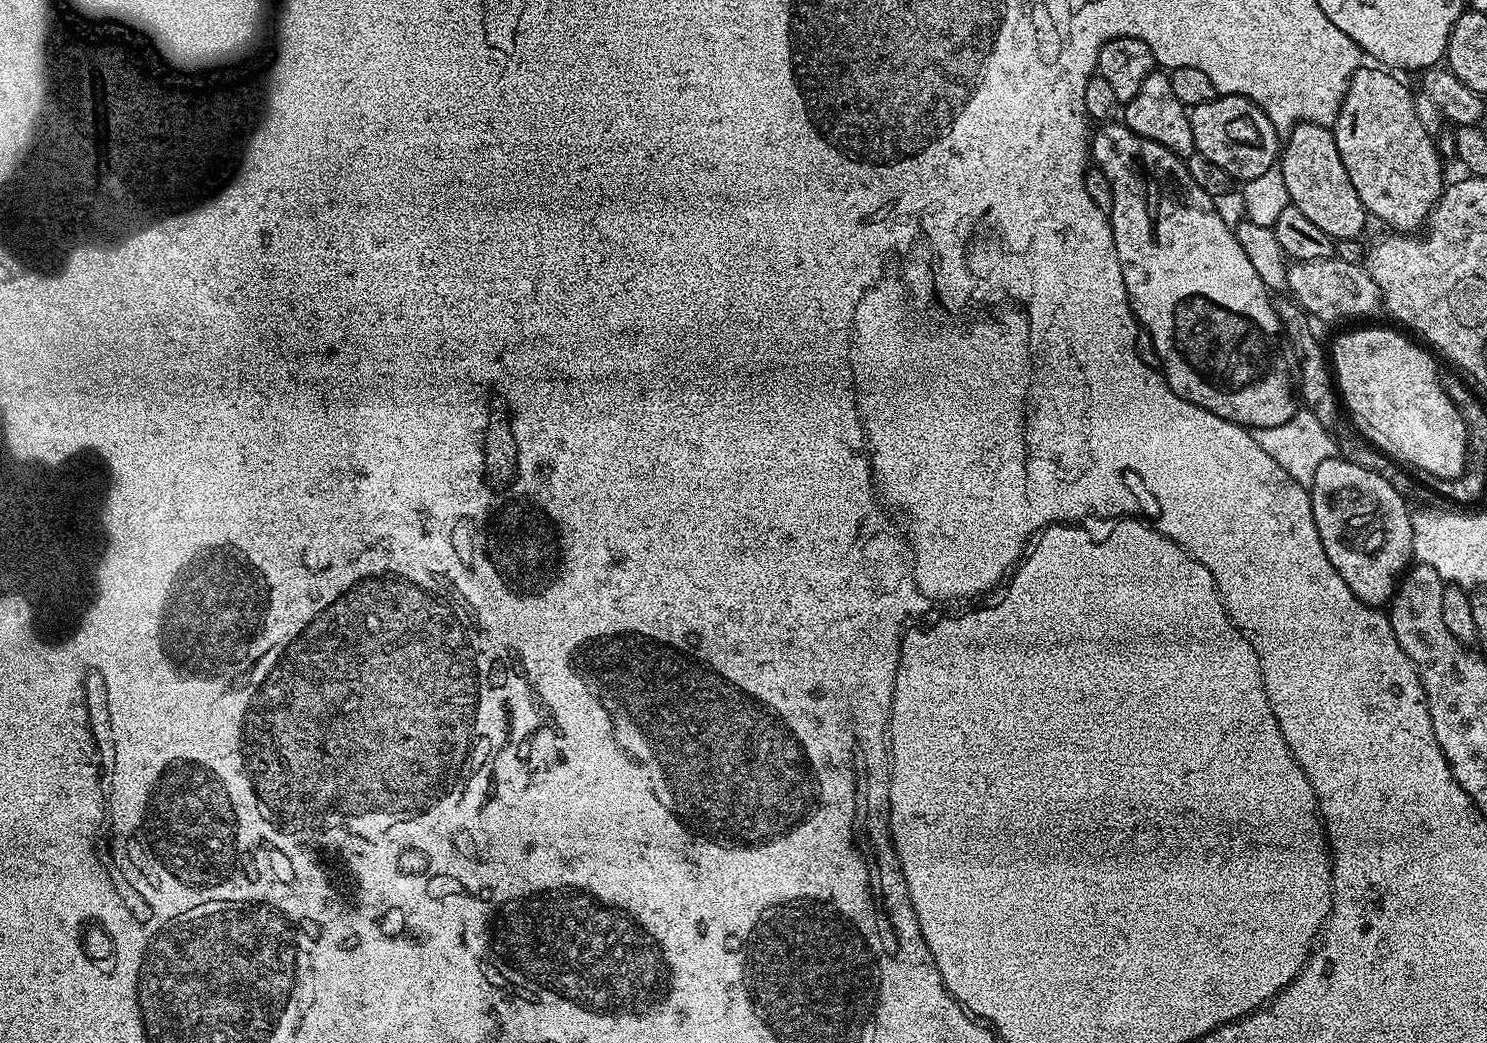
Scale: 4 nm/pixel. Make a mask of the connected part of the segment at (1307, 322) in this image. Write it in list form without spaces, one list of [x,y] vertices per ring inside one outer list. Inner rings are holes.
[[[1280,294],[1275,297],[1276,313],[1284,323],[1284,333],[1288,341],[1296,349],[1296,362],[1298,365],[1298,392],[1302,397],[1302,404],[1305,409],[1312,412],[1318,422],[1326,429],[1335,429],[1336,419],[1342,416],[1342,404],[1338,399],[1338,389],[1334,379],[1334,369],[1330,363],[1329,353],[1320,345],[1316,332],[1312,329],[1313,317],[1305,312],[1301,304],[1296,303],[1291,295]]]

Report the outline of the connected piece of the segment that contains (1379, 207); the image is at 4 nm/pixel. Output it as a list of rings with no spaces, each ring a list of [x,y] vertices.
[[[1380,66],[1372,67],[1376,68],[1357,68],[1348,83],[1334,125],[1338,154],[1342,154],[1342,166],[1346,166],[1346,174],[1350,174],[1350,182],[1354,182],[1354,190],[1358,190],[1358,198],[1362,198],[1365,212],[1375,219],[1377,216],[1397,233],[1412,234],[1425,227],[1433,208],[1440,202],[1440,193],[1446,187],[1446,179],[1440,173],[1440,156],[1432,141],[1435,140],[1433,133],[1428,132],[1426,126],[1418,122],[1418,114],[1414,114],[1413,89],[1408,89],[1396,77],[1399,75]]]

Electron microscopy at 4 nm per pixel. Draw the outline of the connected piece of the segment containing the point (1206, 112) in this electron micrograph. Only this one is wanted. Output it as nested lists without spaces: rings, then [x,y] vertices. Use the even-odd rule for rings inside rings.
[[[1217,95],[1210,102],[1202,102],[1198,107],[1191,109],[1190,130],[1194,130],[1194,146],[1197,152],[1201,152],[1214,166],[1222,166],[1222,170],[1230,173],[1233,181],[1243,182],[1253,180],[1262,174],[1266,174],[1271,168],[1277,167],[1278,157],[1282,152],[1282,136],[1270,118],[1264,113],[1264,109],[1258,107],[1252,100],[1245,96]]]

